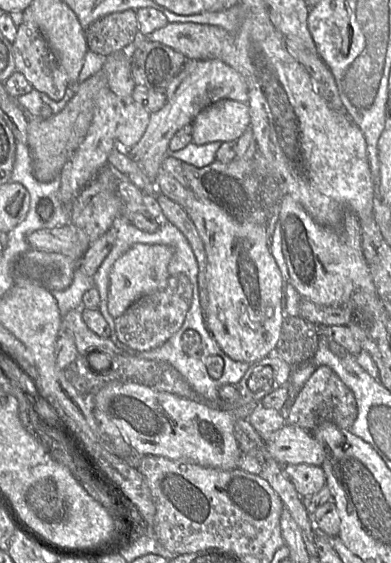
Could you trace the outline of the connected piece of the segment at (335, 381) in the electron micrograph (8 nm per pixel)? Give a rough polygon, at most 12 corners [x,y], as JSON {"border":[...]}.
{"border":[[331,368],[308,379],[286,423],[311,432],[329,421],[349,430],[354,393]]}

